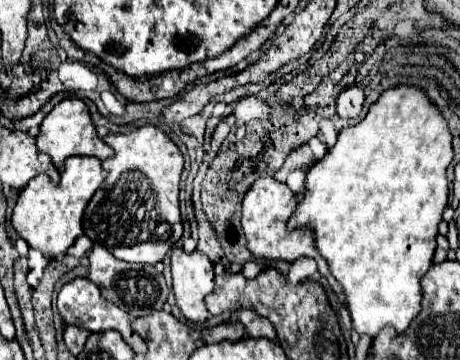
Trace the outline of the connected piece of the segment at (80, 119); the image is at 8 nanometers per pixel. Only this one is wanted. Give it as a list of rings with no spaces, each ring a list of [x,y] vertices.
[[[65,98],[47,114],[47,118],[41,122],[41,132],[37,136],[37,148],[39,152],[47,154],[53,160],[59,172],[63,172],[63,162],[69,156],[95,156],[99,160],[107,160],[113,154],[113,150],[97,136],[89,110],[79,98]]]

